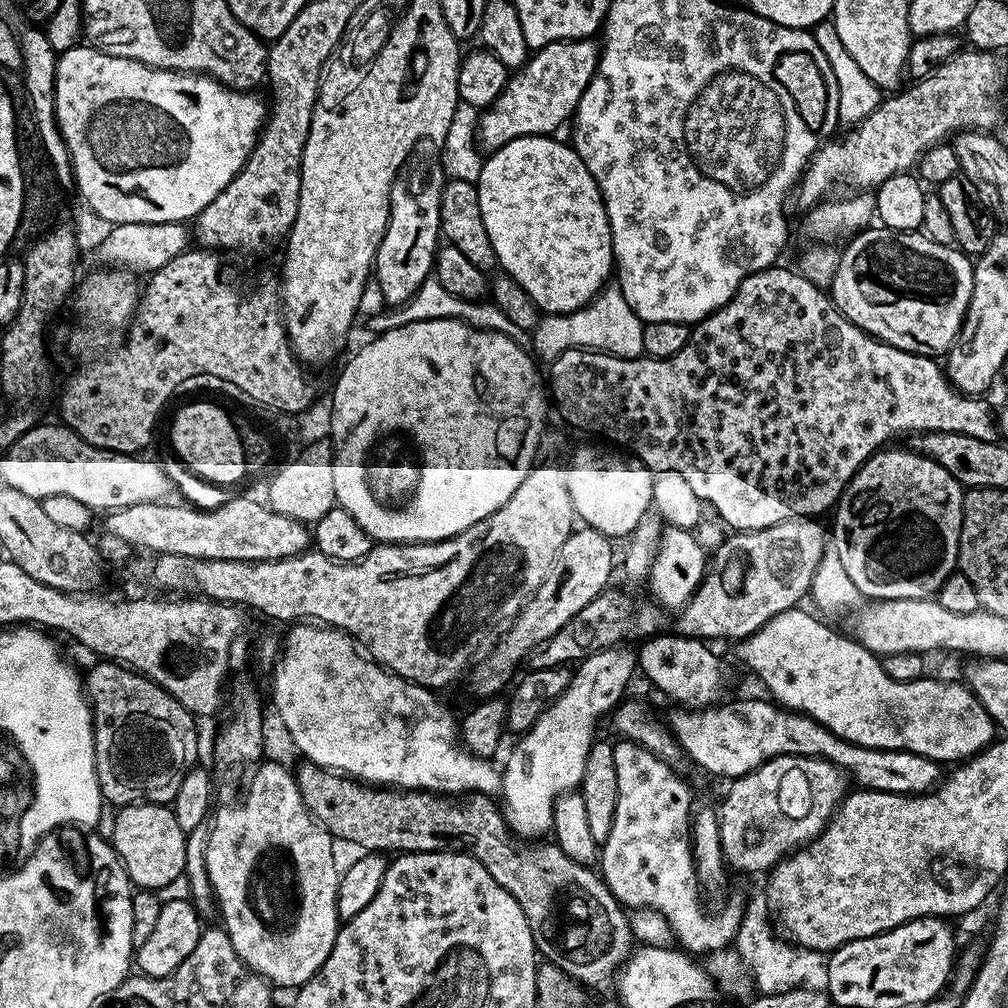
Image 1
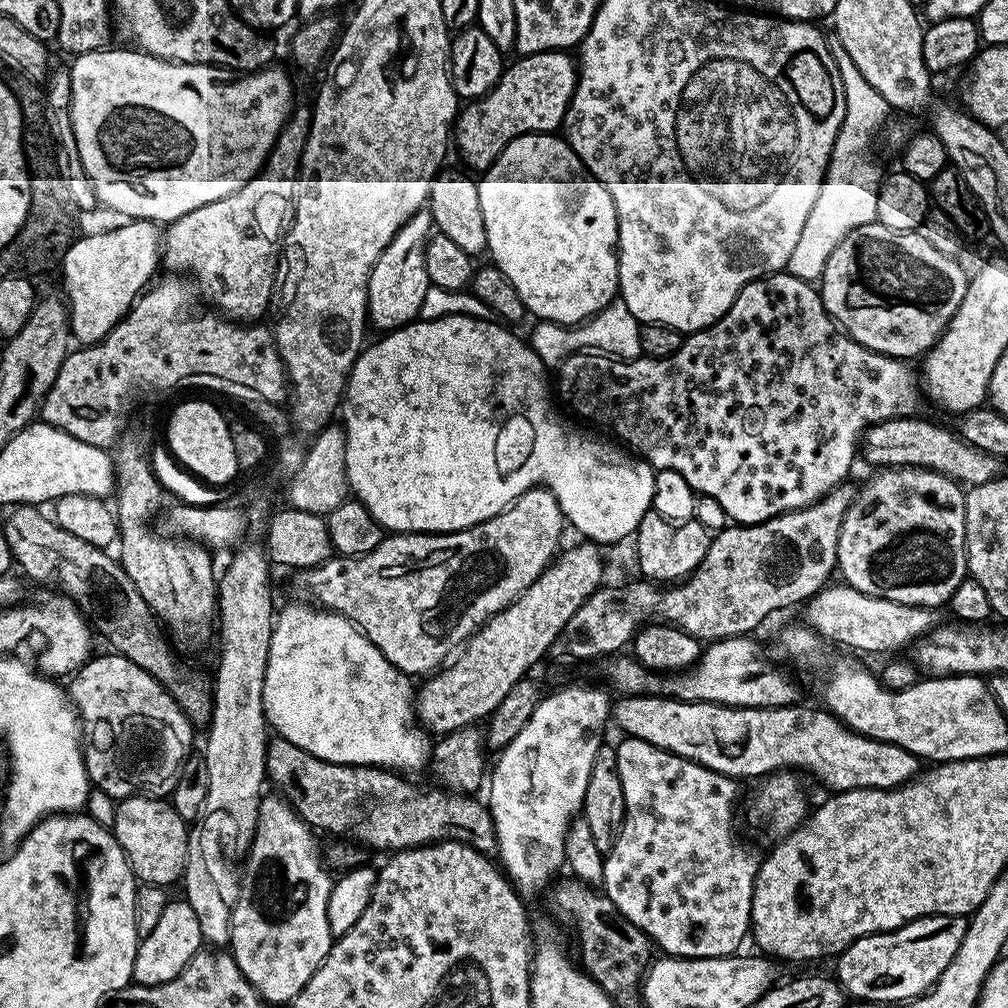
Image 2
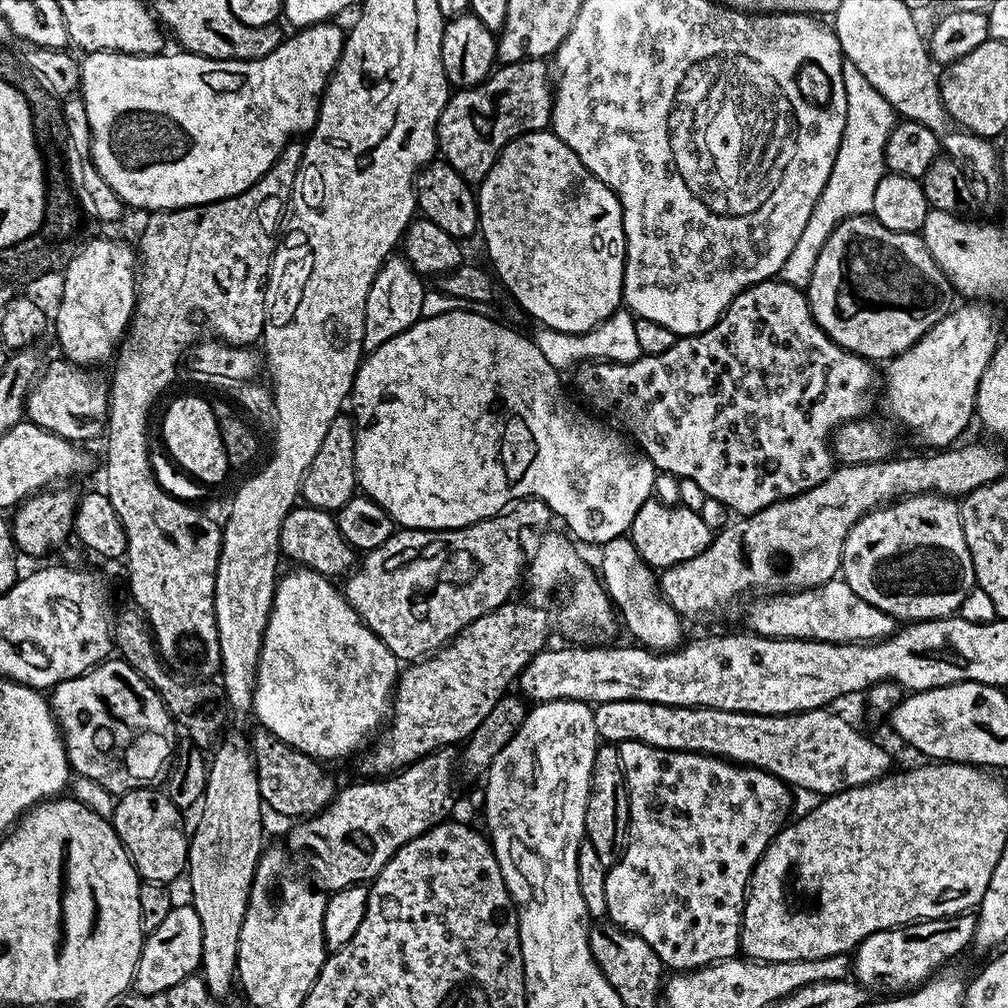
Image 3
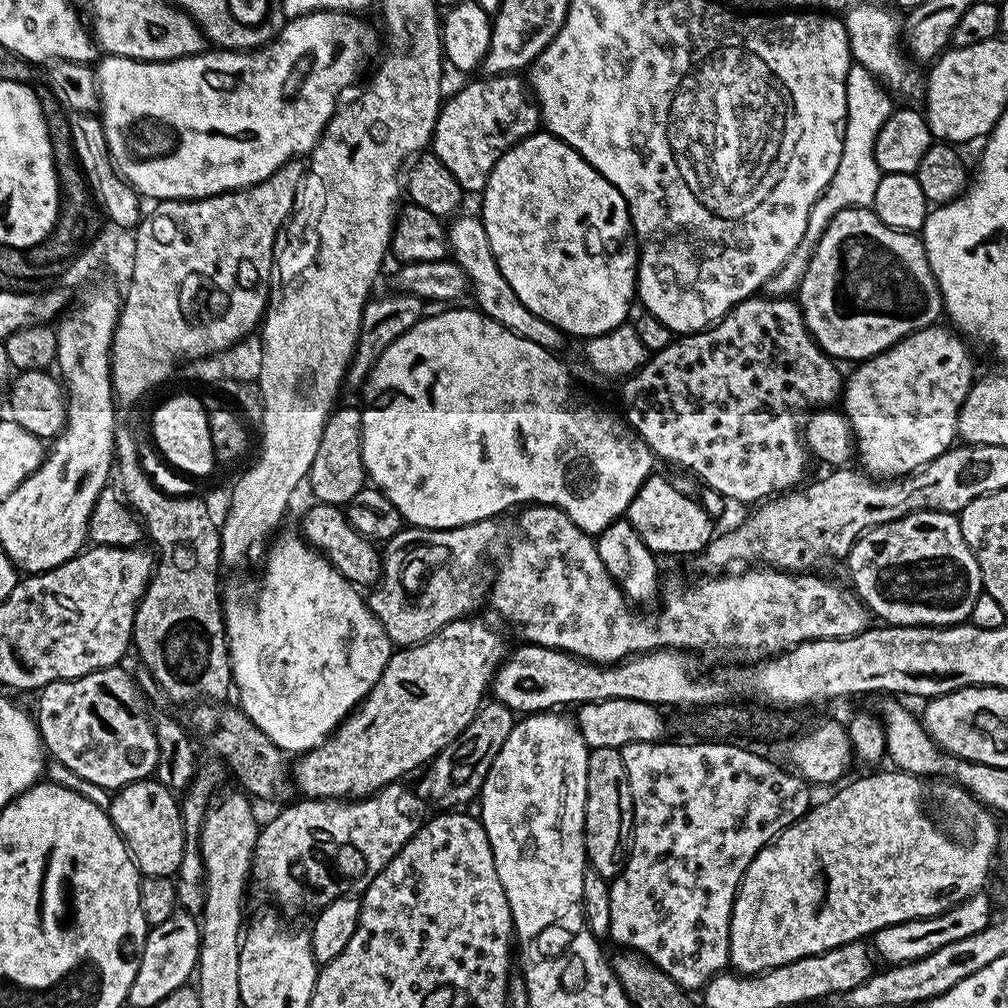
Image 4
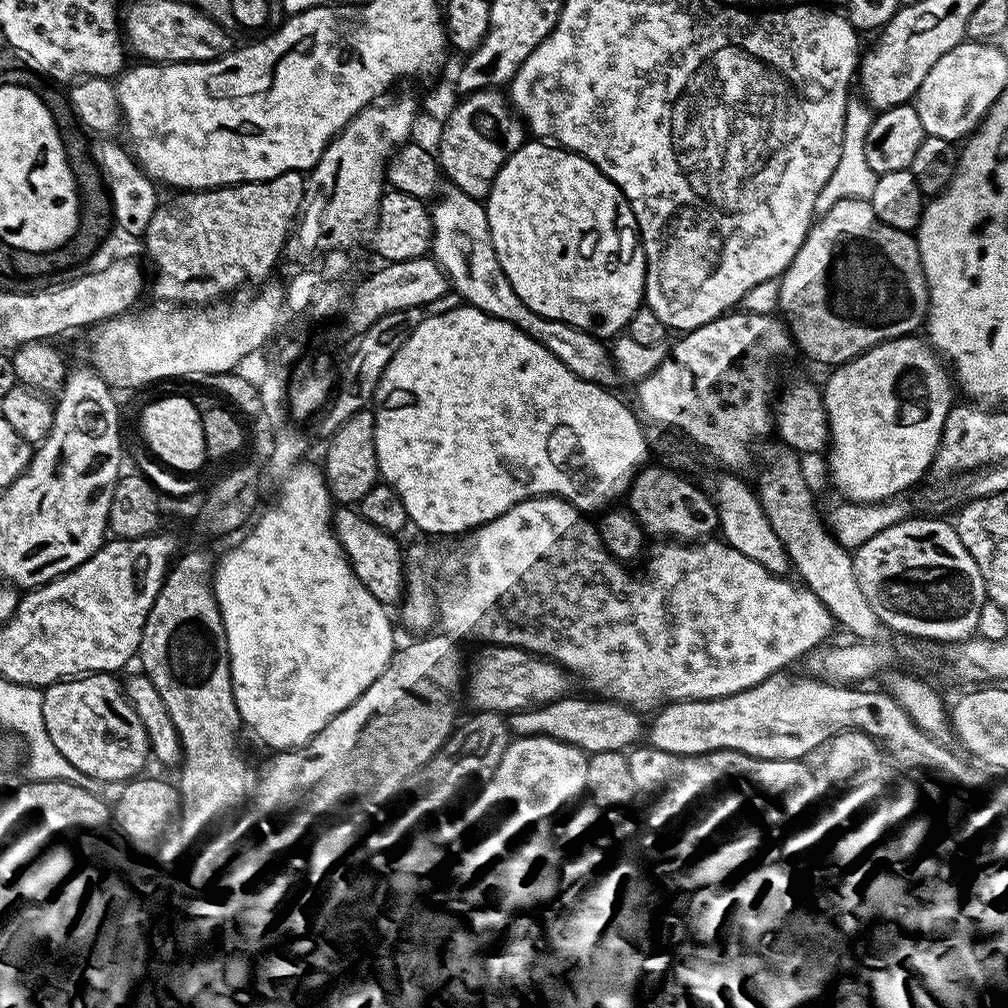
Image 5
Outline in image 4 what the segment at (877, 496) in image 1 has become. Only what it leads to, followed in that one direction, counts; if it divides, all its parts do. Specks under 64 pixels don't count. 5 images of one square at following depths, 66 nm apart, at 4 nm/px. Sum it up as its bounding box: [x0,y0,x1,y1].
[846,512,982,628]

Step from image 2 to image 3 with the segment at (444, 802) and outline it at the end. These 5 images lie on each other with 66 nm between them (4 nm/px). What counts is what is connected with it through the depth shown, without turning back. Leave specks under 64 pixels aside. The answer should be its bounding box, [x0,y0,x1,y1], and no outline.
[250,727,338,818]

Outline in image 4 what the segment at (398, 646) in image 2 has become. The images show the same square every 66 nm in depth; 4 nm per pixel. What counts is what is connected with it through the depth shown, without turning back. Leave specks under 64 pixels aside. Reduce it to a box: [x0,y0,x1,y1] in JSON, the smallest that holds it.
[367,519,496,646]

